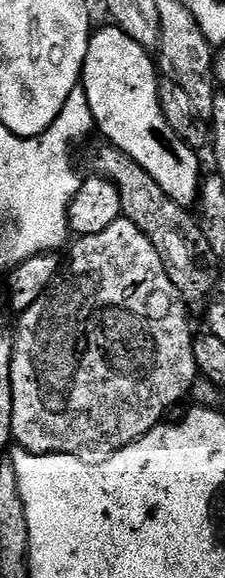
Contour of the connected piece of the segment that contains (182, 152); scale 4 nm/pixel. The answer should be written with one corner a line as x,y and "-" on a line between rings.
108,26
94,33
89,42
89,50
85,54
81,87
89,98
89,110
95,119
95,128
104,136
106,143
112,148
121,150
137,166
141,166
177,202
182,208
190,209
198,201
199,186
201,183
201,171
199,172
200,153
190,148
185,141
169,126
169,122
163,117
161,110
161,98
159,97
159,82
161,73
153,59
152,53
143,48
129,34
121,29

